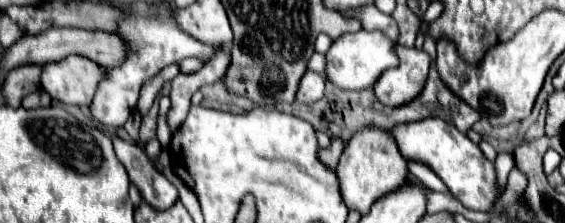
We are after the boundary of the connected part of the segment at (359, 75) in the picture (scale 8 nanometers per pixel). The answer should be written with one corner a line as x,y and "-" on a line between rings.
360,30
360,32
354,32
354,34
344,34
338,40
334,40
332,48
326,52
326,60
328,60
326,76
336,86
340,86
344,90
370,88
370,86
376,84
376,80
380,78
380,74
384,70
398,66
396,42
390,40
386,34
382,34
378,30
376,32

